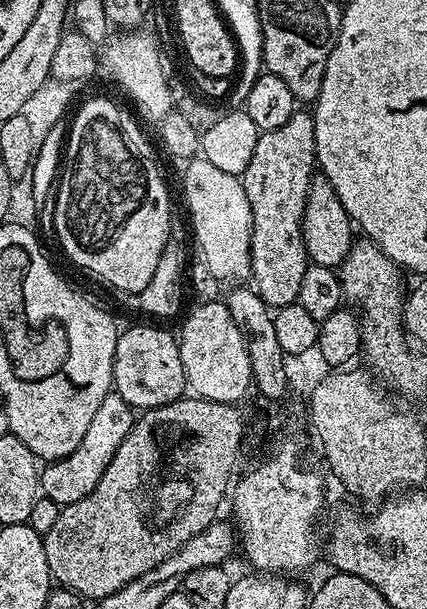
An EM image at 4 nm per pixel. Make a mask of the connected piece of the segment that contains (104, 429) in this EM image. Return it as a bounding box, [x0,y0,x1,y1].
[39,393,134,507]

